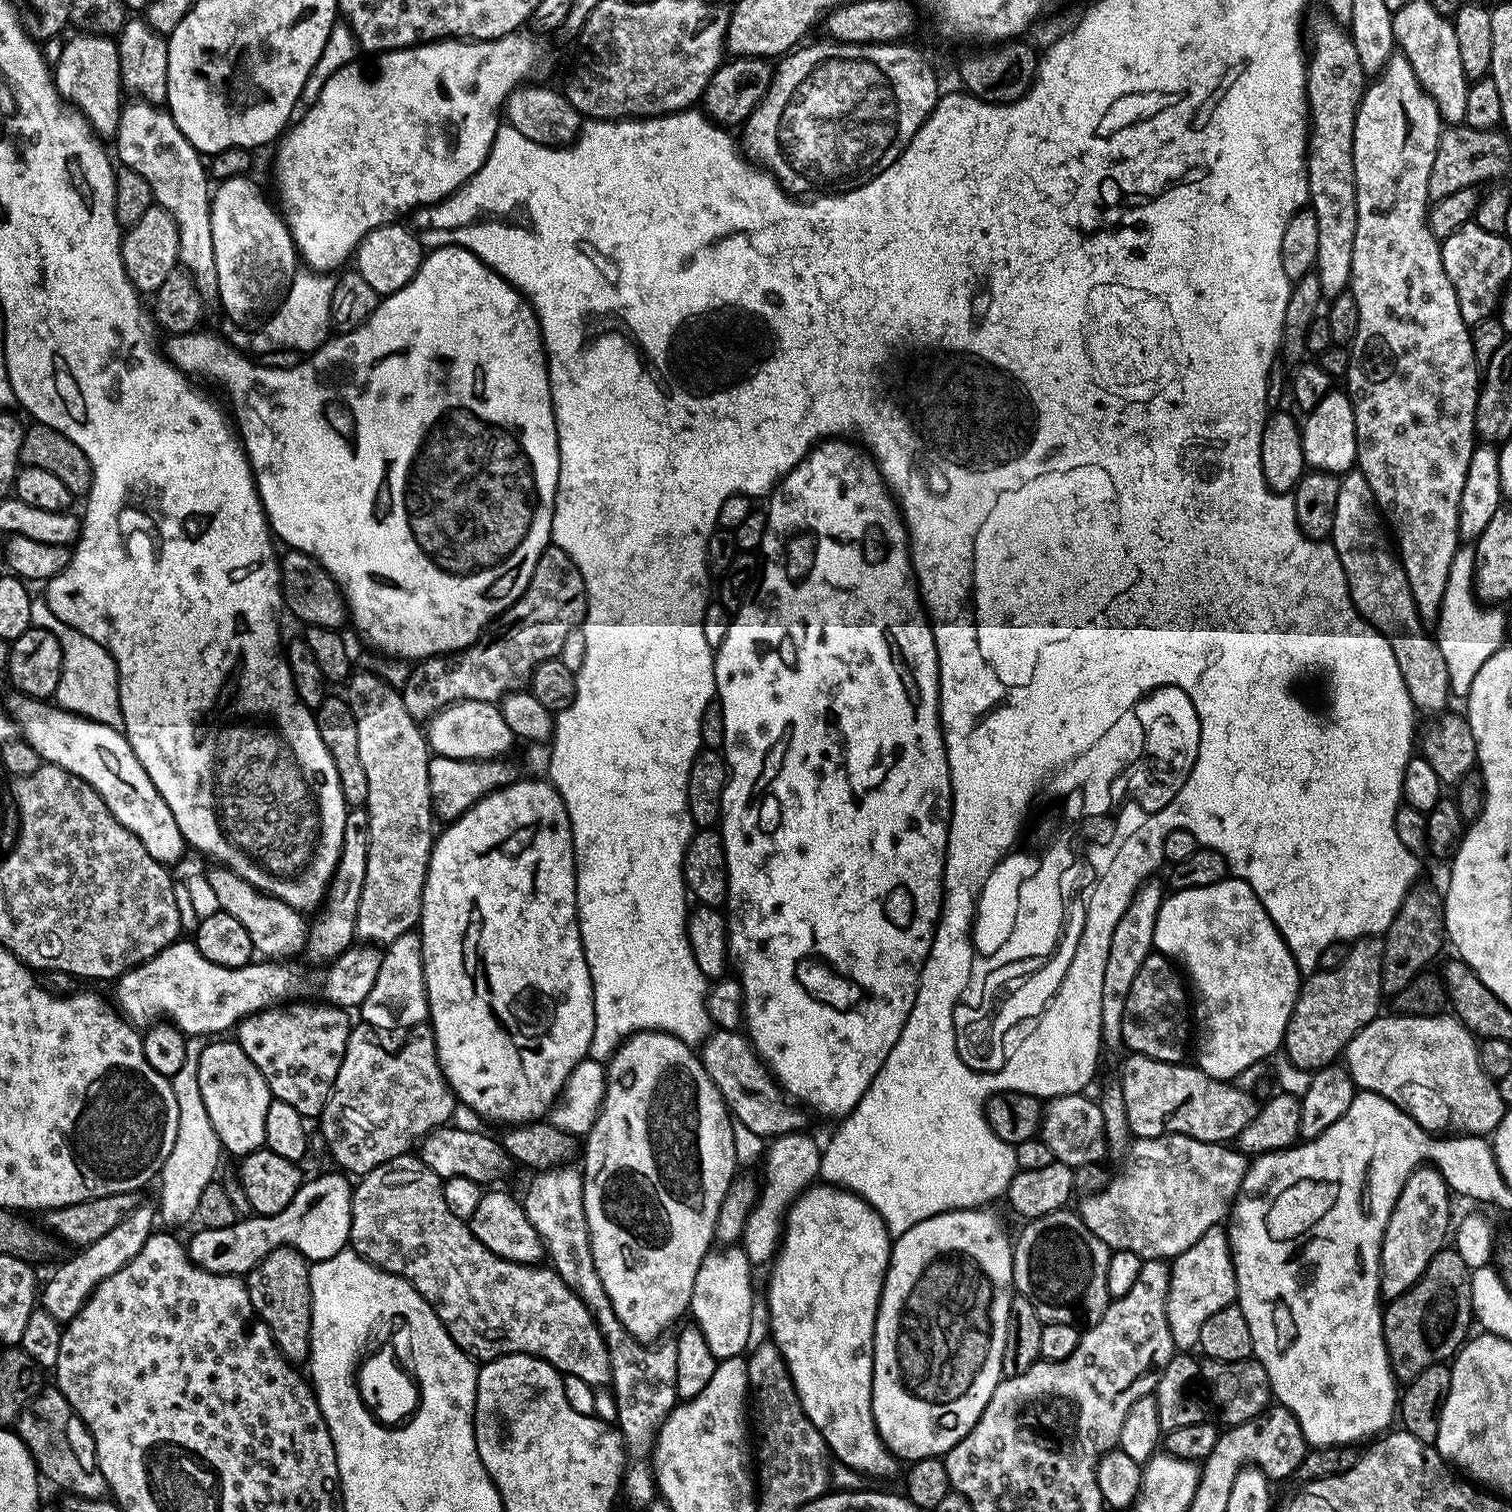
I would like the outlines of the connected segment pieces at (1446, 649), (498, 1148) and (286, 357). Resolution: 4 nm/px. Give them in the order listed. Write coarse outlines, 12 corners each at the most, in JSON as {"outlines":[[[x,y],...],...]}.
{"outlines":[[[1461,546],[1438,625],[1449,665],[1475,670],[1505,647],[1504,616],[1477,601]],[[436,1128],[418,1157],[445,1181],[492,1186],[513,1167],[503,1143]],[[297,271],[252,336],[267,368],[292,368],[333,331],[337,277]]]}

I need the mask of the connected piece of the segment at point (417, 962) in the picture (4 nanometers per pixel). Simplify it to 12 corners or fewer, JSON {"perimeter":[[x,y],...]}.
{"perimeter":[[416,930],[383,949],[359,1019],[400,1034],[429,1019]]}

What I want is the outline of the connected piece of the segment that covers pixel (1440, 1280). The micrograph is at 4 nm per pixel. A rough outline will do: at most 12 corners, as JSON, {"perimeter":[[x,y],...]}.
{"perimeter":[[1455,1247],[1383,1309],[1392,1375],[1451,1361],[1474,1324]]}

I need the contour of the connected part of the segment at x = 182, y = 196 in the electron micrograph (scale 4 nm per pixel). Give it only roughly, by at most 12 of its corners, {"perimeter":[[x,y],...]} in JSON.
{"perimeter":[[120,109],[115,155],[178,226],[179,263],[217,299],[210,177],[172,113]]}

